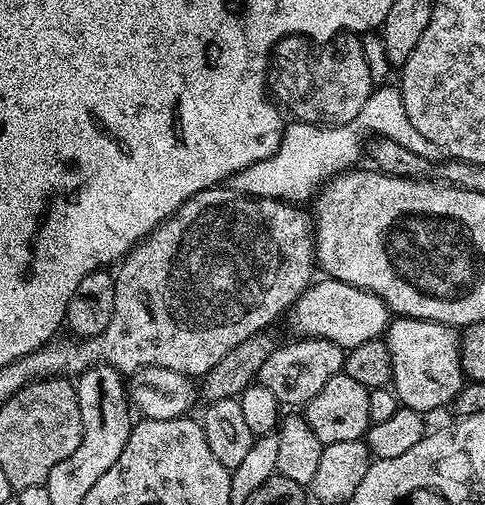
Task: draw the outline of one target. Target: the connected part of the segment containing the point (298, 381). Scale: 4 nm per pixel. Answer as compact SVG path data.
M305 336L292 338L289 341L289 344L281 343L272 351L270 358L262 362L258 382L266 386L266 390L270 390L270 394L274 394L274 398L278 398L281 405L307 406L314 398L314 394L318 394L318 390L322 390L322 386L330 382L330 378L343 373L346 352L345 349L339 348L333 340L326 338Z

